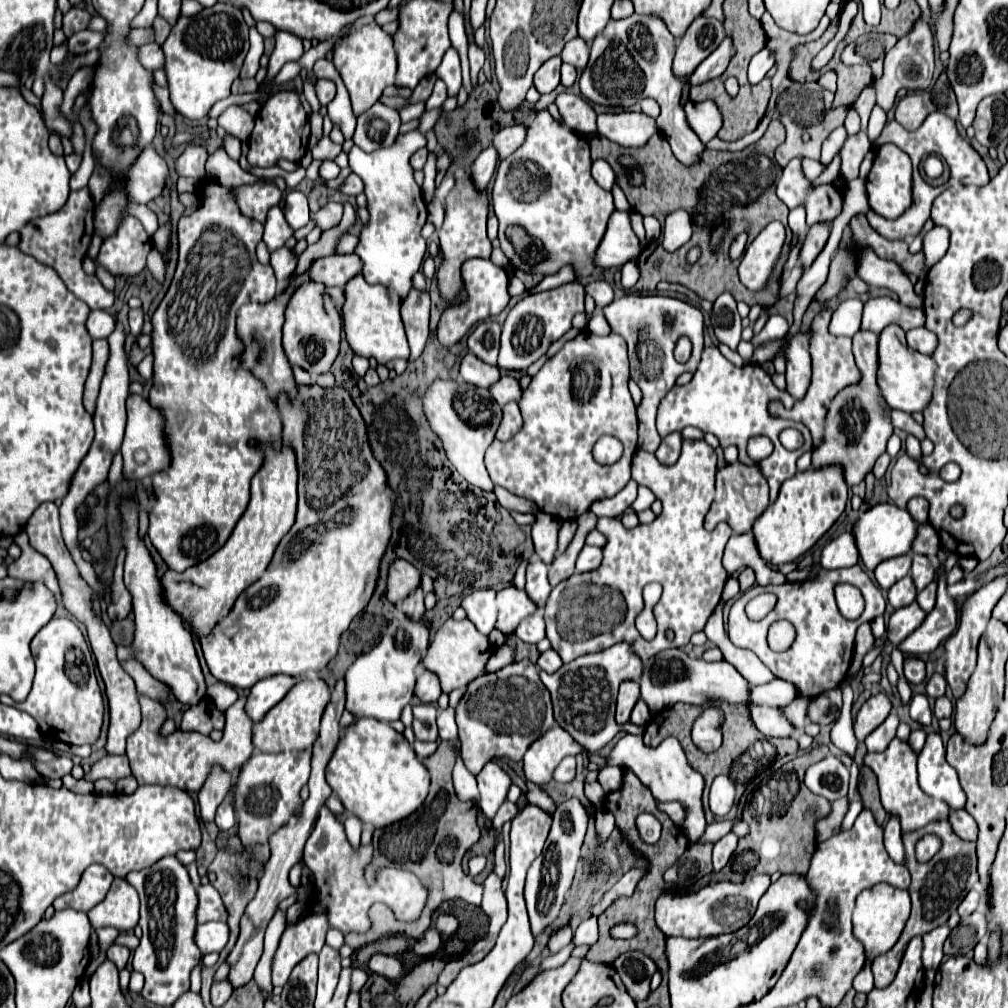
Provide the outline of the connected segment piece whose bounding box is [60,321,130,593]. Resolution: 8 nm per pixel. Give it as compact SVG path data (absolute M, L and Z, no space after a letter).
M116 321L116 329L108 335L108 345L110 345L110 357L108 357L108 363L106 363L106 371L104 371L104 377L102 377L102 385L100 385L100 397L98 397L98 405L96 405L96 413L94 413L94 427L96 427L96 437L94 437L94 443L88 451L88 455L84 457L84 461L80 463L74 479L72 479L72 485L70 485L70 491L68 495L64 497L62 505L60 505L60 525L62 525L62 537L64 537L64 543L70 547L70 553L82 573L82 577L88 581L88 585L100 593L102 587L100 587L100 581L96 577L96 573L92 571L92 565L88 561L82 559L82 553L78 549L78 539L76 539L76 531L78 531L78 519L76 519L76 509L78 505L86 499L86 495L98 485L102 483L106 477L108 477L108 469L110 469L110 463L112 463L112 457L114 453L120 449L120 443L122 443L122 437L124 437L124 425L126 425L126 409L124 409L124 403L126 403L126 397L128 397L128 385L130 385L130 369L128 369L128 357L126 357L126 349L124 349L124 341L126 341L126 333L124 333L124 325L120 321Z

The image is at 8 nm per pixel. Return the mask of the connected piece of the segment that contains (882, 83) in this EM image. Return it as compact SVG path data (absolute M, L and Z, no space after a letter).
M922 17L914 23L914 29L902 37L892 51L888 51L886 61L884 61L884 75L880 81L874 83L876 87L876 101L878 105L888 111L894 107L894 99L900 87L912 89L912 91L922 91L928 89L932 83L932 73L934 73L934 37L930 31L930 23Z

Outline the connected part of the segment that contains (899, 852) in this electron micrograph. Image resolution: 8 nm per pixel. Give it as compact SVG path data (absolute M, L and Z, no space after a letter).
M896 815L888 817L888 823L884 825L884 845L888 855L896 861L902 863L904 859L904 845L902 845L902 837L900 837L900 823L896 819Z

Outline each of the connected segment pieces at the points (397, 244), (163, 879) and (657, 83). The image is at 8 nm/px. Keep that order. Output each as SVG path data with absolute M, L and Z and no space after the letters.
M408 131L398 135L394 145L364 153L360 147L352 147L348 153L350 169L362 179L364 195L368 199L370 219L362 227L358 245L354 253L362 261L362 275L370 285L384 285L392 289L400 301L408 297L412 289L412 277L420 269L426 253L426 241L420 235L428 209L422 199L420 187L414 183L414 169L410 167L410 157L420 147L426 147L426 137L418 131Z
M164 857L152 867L146 867L144 871L134 871L128 877L128 883L136 887L140 893L140 929L142 929L142 939L138 949L134 951L134 971L140 971L144 975L144 987L140 995L160 1007L170 1007L182 993L190 989L190 971L200 963L202 953L194 943L194 931L196 931L196 907L198 907L198 895L194 885L190 883L186 867L176 859L176 857Z
M630 15L620 21L610 21L594 41L590 51L588 67L580 77L580 91L590 103L604 107L632 107L644 97L652 97L660 105L658 129L666 135L676 159L684 165L698 161L698 155L704 151L704 143L688 127L686 115L680 107L682 81L672 75L674 59L674 37L664 27L664 21L650 15Z

